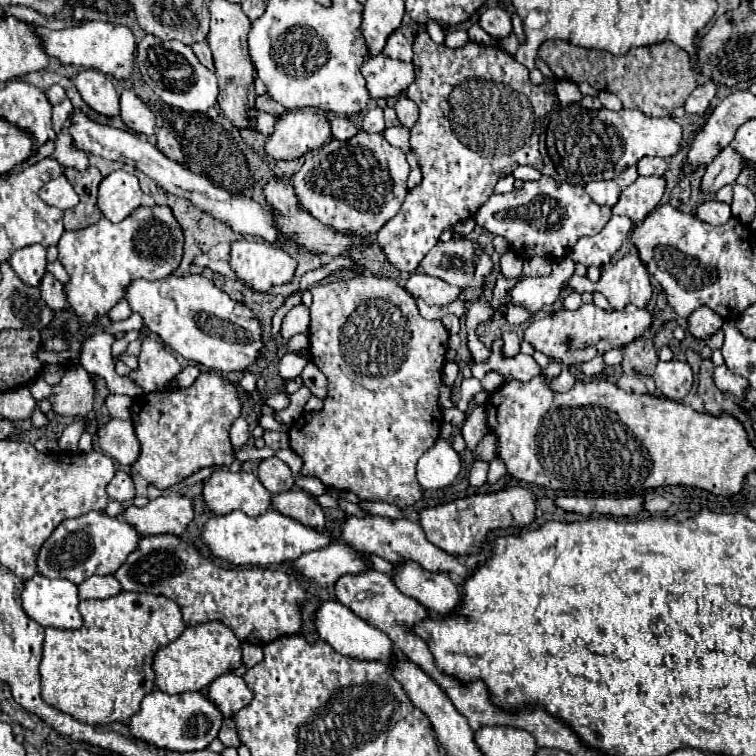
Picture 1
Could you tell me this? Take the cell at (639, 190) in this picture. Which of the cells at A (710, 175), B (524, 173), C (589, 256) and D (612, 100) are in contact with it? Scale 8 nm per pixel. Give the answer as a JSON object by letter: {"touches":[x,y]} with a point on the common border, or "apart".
{"A":"apart","B":"apart","C":{"touches":[624,215]},"D":"apart"}

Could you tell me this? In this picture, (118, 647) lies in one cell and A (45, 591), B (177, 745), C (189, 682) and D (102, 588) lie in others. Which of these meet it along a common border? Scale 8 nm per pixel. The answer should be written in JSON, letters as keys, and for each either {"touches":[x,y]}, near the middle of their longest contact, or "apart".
{"A":{"touches":[67,628]},"B":{"touches":[140,705]},"C":{"touches":[158,649]},"D":{"touches":[102,599]}}

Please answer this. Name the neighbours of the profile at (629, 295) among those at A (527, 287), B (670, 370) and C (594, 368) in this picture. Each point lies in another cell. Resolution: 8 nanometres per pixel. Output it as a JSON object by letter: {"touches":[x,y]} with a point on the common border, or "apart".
{"A":{"touches":[567,280]},"B":"apart","C":"apart"}

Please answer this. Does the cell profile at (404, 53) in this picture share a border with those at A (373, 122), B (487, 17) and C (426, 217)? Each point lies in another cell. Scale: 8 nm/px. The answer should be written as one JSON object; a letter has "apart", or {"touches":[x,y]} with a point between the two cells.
{"A":"apart","B":"apart","C":{"touches":[412,52]}}

